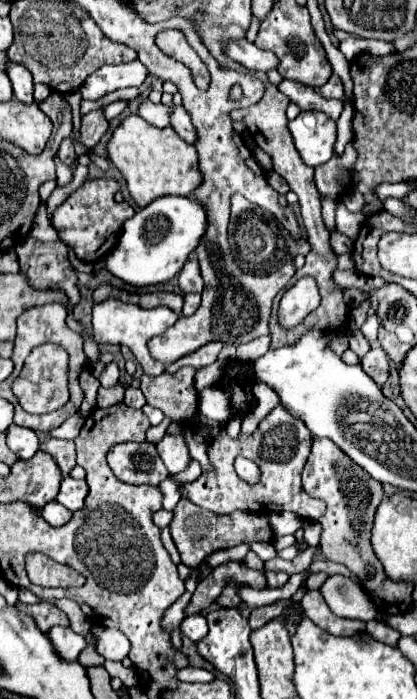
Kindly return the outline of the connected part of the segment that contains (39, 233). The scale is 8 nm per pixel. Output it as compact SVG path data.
M45 202L39 204L37 216L35 216L35 222L33 222L33 228L31 228L31 236L35 240L59 240L57 232L53 230L53 226L47 218L47 204Z

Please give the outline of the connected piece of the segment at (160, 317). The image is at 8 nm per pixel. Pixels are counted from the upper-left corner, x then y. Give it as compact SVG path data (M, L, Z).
M109 298L109 300L93 304L93 336L95 336L97 344L105 342L105 344L127 346L147 376L159 376L159 374L163 374L165 366L151 360L151 356L147 352L147 340L165 332L169 326L173 326L177 322L177 318L179 316L169 306L157 306L151 310L143 310L135 304L125 304L121 300Z

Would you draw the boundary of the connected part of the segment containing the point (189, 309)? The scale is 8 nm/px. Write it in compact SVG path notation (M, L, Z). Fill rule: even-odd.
M185 294L185 306L183 306L183 316L193 314L201 304L201 294Z

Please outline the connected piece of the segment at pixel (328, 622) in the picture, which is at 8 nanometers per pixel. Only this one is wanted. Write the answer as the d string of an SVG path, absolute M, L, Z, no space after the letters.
M308 590L305 598L301 600L301 606L303 606L303 614L329 634L353 636L357 632L365 632L365 626L367 626L365 622L335 616L325 604L319 590Z

